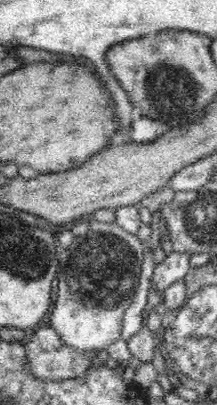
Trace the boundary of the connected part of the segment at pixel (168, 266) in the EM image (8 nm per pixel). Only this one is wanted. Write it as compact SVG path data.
M173 251L154 270L153 287L160 293L173 282L184 280L191 266L191 253Z

